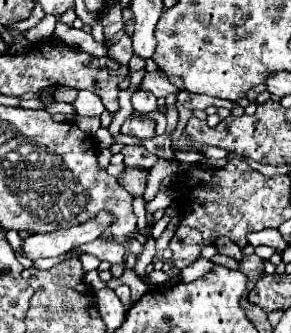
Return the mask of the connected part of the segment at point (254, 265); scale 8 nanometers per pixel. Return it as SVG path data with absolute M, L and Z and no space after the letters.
M246 255L240 263L240 271L246 273L248 279L248 289L252 289L252 285L264 275L264 259L258 255Z

